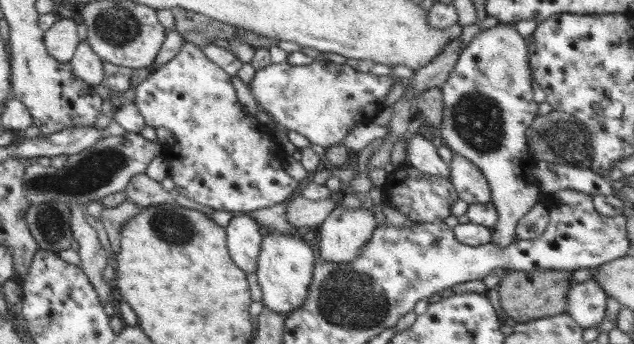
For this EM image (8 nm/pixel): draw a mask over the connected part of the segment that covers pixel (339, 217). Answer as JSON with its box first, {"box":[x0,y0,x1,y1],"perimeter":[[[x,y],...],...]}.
{"box":[317,204,376,263],"perimeter":[[[337,204],[317,228],[321,256],[331,263],[352,262],[371,240],[376,227],[370,209],[360,207],[353,210]]]}

